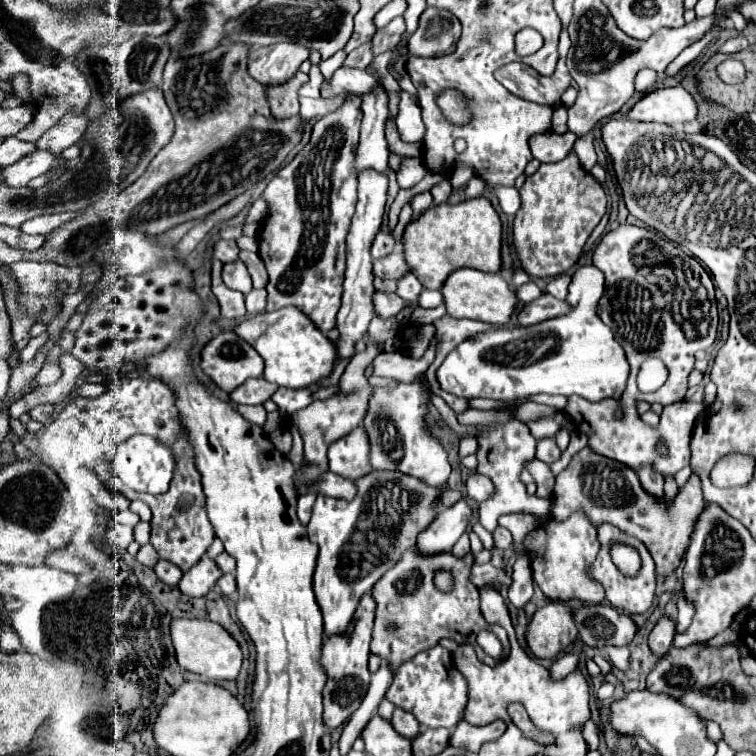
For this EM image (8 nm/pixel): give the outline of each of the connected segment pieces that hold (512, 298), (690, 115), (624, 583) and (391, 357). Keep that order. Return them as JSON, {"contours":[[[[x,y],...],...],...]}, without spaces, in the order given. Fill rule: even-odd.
{"contours":[[[[463,268],[455,270],[443,284],[441,288],[445,296],[445,306],[447,312],[453,318],[469,318],[469,320],[479,320],[479,322],[489,322],[491,326],[505,326],[515,308],[517,308],[517,296],[515,290],[509,288],[509,284],[499,276],[499,274],[483,274],[479,270]]],[[[683,86],[659,88],[645,94],[629,110],[627,118],[637,122],[659,122],[680,132],[680,124],[697,118],[697,102]]],[[[603,524],[597,528],[597,538],[601,542],[601,550],[597,554],[597,558],[593,560],[593,566],[589,566],[589,578],[593,578],[595,582],[599,582],[603,588],[605,588],[605,598],[619,610],[623,612],[629,612],[629,614],[643,614],[651,608],[653,600],[655,598],[656,589],[656,577],[655,577],[655,562],[647,550],[645,544],[621,530],[617,530],[617,526],[613,524]],[[609,542],[625,542],[625,544],[631,544],[635,546],[639,556],[641,556],[641,570],[635,574],[635,576],[625,576],[611,560],[609,556]]],[[[435,340],[427,348],[425,356],[421,360],[403,356],[399,352],[381,352],[373,360],[373,376],[385,376],[385,378],[397,378],[401,382],[413,382],[417,374],[423,374],[427,366],[433,362],[435,356]]]]}

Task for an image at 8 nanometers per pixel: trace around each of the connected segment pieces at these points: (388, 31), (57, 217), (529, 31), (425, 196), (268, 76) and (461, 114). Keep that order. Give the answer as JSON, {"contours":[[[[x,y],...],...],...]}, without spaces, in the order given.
{"contours":[[[[403,16],[393,18],[385,28],[377,30],[373,36],[373,55],[395,50],[403,32],[405,32]]],[[[63,212],[63,214],[51,214],[51,216],[31,218],[31,220],[27,220],[27,222],[21,226],[21,230],[23,230],[25,234],[43,234],[43,236],[45,236],[45,234],[49,234],[51,230],[55,230],[57,226],[61,226],[61,224],[77,218],[77,214],[81,214],[81,212]]],[[[532,28],[522,29],[515,36],[515,50],[520,56],[534,54],[543,44],[543,37]]],[[[421,192],[421,194],[413,196],[413,198],[409,200],[409,204],[411,204],[411,208],[413,208],[413,216],[429,210],[429,208],[431,208],[431,202],[433,202],[431,192]]],[[[297,42],[255,46],[249,54],[249,74],[265,84],[281,84],[293,78],[311,50]]],[[[447,89],[439,98],[437,104],[441,106],[443,114],[453,122],[453,124],[465,124],[469,120],[469,114],[465,110],[465,100],[461,94],[457,94],[455,89]]]]}

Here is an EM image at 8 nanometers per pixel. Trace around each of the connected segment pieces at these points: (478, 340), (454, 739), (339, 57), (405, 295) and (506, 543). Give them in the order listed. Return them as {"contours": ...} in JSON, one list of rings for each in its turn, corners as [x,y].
{"contours":[[[[579,266],[571,276],[567,302],[573,310],[565,316],[529,326],[529,328],[493,328],[485,334],[477,334],[461,342],[453,352],[447,354],[439,366],[437,378],[445,392],[463,398],[491,398],[499,402],[513,402],[529,398],[533,394],[577,394],[589,402],[601,402],[605,398],[619,398],[625,390],[629,376],[629,362],[621,344],[615,342],[611,330],[597,316],[597,302],[605,290],[605,276],[597,266]]],[[[461,720],[457,730],[451,734],[451,746],[465,748],[469,752],[479,752],[485,742],[493,742],[503,736],[505,728],[507,726],[503,720],[495,720],[487,726],[471,726],[469,722]]],[[[339,50],[335,56],[331,56],[329,60],[323,60],[323,62],[319,64],[319,68],[321,68],[321,72],[323,72],[325,80],[329,80],[329,78],[333,76],[333,72],[343,64],[345,56],[347,56],[347,52],[345,52],[345,50]]],[[[407,272],[407,274],[397,282],[397,294],[399,294],[405,302],[417,302],[421,290],[423,290],[423,286],[421,286],[419,280],[415,278],[415,274],[411,274],[411,272]]],[[[497,526],[495,532],[493,532],[493,542],[495,542],[495,548],[499,548],[499,550],[507,550],[507,548],[511,546],[511,542],[513,542],[511,532],[505,530],[505,528],[501,528],[501,526]]]]}

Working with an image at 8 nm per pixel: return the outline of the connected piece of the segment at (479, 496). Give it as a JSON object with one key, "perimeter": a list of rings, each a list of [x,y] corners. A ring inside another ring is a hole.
{"perimeter":[[[471,474],[467,478],[467,496],[475,502],[485,502],[485,498],[493,496],[493,482],[481,474]]]}

